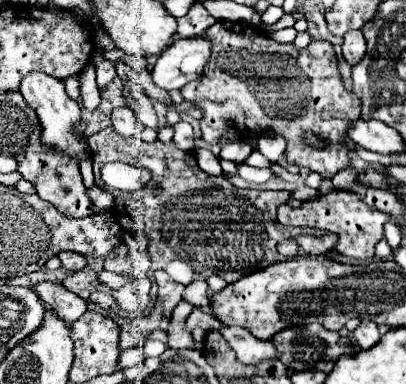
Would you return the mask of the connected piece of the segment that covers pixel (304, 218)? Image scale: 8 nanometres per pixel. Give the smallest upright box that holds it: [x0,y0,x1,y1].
[278,191,390,259]

